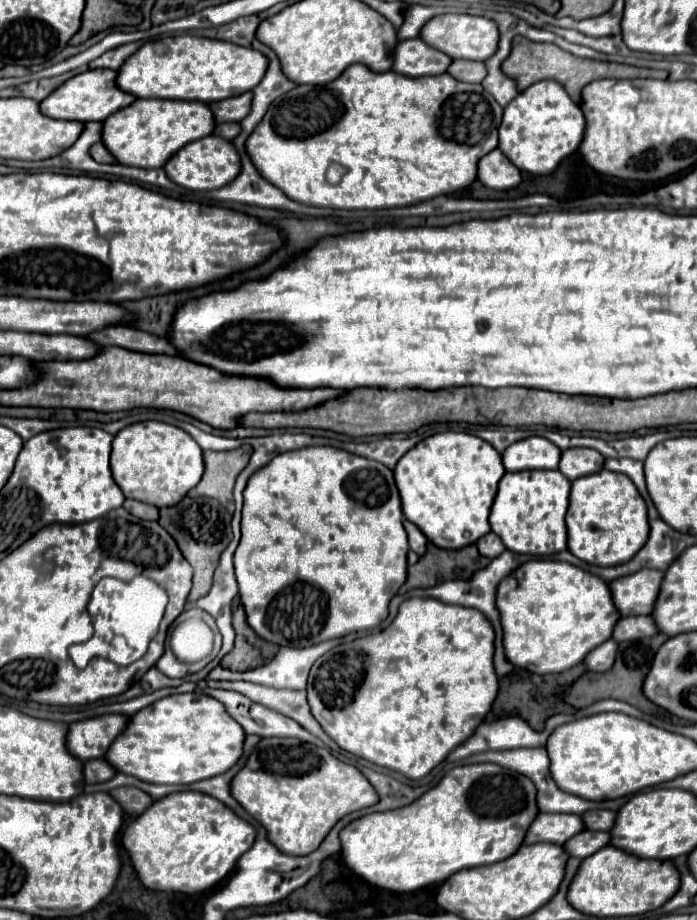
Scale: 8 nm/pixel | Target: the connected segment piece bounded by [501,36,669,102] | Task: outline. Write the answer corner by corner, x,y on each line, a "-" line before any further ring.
515,36
513,50
501,68
509,78
517,80
519,92
523,92
525,88
529,88
531,84
535,84
539,80
555,80
555,82
563,84
563,88
575,102
581,102
581,90
593,80
601,80
601,78
667,78
669,76
667,70
651,70
651,68
637,68
637,66
615,64
615,62
577,58
577,56
571,56
569,52
563,52
563,48
559,48
555,44
535,44
523,36

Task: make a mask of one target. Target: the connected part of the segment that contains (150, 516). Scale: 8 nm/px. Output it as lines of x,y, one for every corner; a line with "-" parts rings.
125,500
123,502
123,508
127,508
127,512
139,516
141,520
157,520
159,518
159,510
151,504
143,504
143,502
137,502
137,500

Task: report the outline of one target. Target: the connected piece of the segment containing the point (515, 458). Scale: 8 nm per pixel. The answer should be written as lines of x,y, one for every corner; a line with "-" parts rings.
531,436
519,442
513,442
503,452
503,466
507,472
545,468
555,470
559,464
561,450
541,436

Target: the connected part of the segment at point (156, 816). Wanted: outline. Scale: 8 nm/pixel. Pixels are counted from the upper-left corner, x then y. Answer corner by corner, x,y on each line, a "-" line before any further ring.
187,790
153,802
125,828
121,840
147,888
197,894
215,888
231,874
239,856
255,842
255,828
223,802

